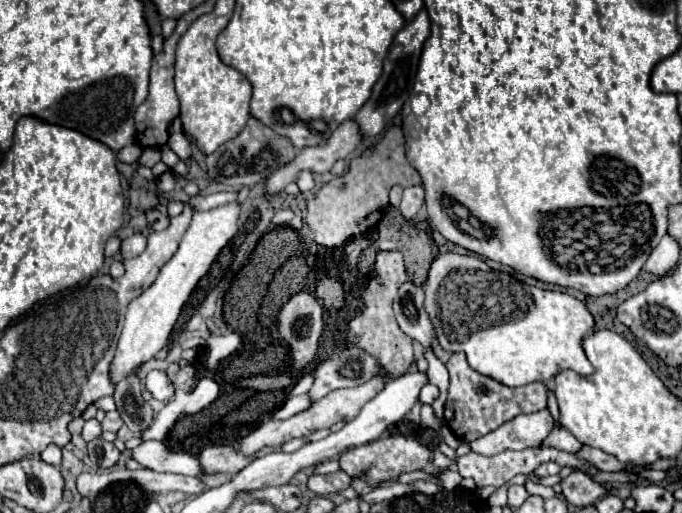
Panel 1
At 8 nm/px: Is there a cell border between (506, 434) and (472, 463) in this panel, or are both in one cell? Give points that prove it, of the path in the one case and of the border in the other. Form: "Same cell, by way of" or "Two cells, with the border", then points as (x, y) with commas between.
Two cells, with the border (471, 451), (483, 454), (484, 456), (495, 456), (504, 450), (518, 451), (543, 445)

